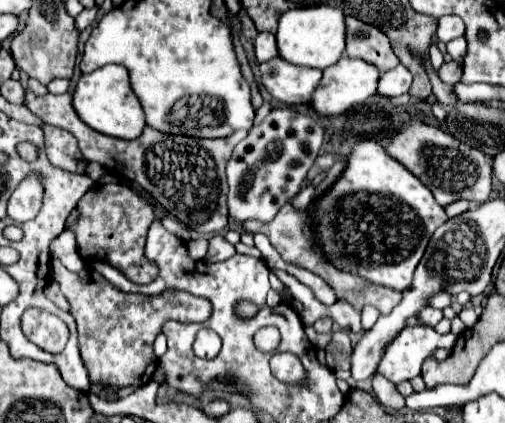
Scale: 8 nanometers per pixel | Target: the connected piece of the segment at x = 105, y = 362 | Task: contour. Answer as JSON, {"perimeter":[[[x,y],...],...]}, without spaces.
{"perimeter":[[[58,259],[50,261],[50,275],[60,283],[60,289],[64,297],[70,303],[70,315],[76,319],[78,325],[78,345],[80,345],[80,355],[84,359],[84,365],[88,367],[88,377],[90,383],[102,385],[106,389],[116,387],[140,387],[148,381],[152,381],[152,375],[158,365],[158,357],[152,351],[152,343],[156,335],[162,331],[162,325],[170,319],[174,321],[184,321],[184,323],[194,323],[194,321],[204,321],[212,313],[212,305],[206,299],[194,297],[184,291],[166,291],[164,295],[132,295],[132,293],[122,293],[114,289],[106,279],[96,269],[82,269],[80,273],[70,273]]]}

